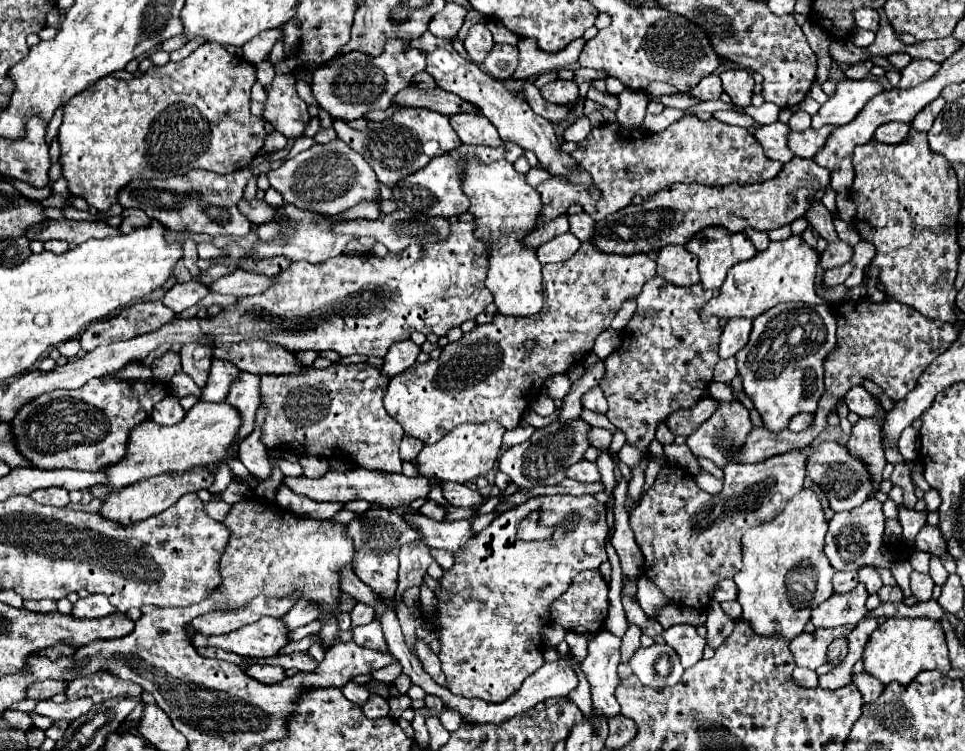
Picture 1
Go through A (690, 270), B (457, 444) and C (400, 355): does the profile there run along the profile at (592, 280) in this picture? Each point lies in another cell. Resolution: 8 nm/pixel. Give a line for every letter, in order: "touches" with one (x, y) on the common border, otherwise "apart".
A: touches (656, 264)
B: touches (468, 423)
C: touches (404, 370)

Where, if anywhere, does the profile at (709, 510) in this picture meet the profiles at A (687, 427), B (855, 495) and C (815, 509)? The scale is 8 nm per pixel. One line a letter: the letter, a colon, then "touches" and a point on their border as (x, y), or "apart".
A: apart
B: touches (804, 461)
C: touches (759, 525)

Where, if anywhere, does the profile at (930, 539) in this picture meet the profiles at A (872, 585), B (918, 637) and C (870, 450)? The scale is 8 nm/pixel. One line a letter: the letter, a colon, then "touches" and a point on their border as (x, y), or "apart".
A: apart
B: apart
C: apart

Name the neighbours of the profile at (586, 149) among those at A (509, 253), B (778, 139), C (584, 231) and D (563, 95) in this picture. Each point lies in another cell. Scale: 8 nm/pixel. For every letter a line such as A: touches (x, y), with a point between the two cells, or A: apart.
A: touches (542, 204)
B: touches (763, 151)
C: touches (589, 215)
D: apart

